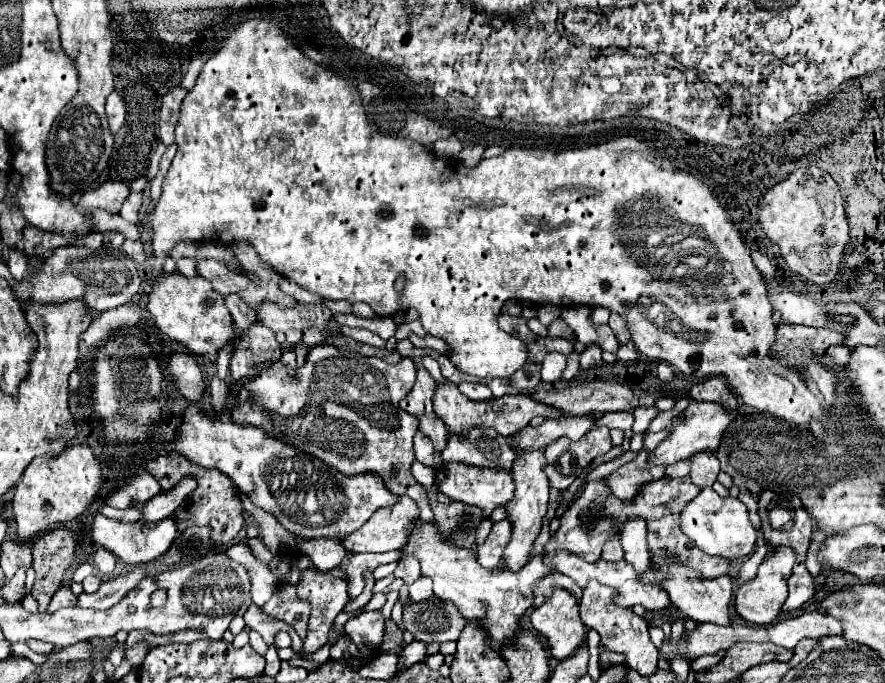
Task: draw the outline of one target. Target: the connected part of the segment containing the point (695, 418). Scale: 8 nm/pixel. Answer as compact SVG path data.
M690 401L690 405L686 407L686 411L680 415L680 421L672 423L670 435L654 449L650 451L648 463L654 465L672 465L680 459L688 459L694 453L700 451L714 451L720 445L720 435L724 431L724 427L728 427L728 423L732 421L732 411L720 407L720 403L696 403Z

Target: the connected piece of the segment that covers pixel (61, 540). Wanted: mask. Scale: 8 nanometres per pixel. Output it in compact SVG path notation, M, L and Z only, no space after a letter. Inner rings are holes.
M54 529L32 543L36 583L32 597L38 601L38 609L46 611L52 595L62 587L64 573L74 561L76 533L72 529Z

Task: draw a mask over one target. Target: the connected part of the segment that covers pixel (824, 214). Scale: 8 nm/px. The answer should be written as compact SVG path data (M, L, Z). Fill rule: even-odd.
M798 169L786 181L774 185L760 205L760 225L776 243L788 267L816 285L828 285L840 271L844 247L850 241L844 219L842 195L836 181L822 169Z

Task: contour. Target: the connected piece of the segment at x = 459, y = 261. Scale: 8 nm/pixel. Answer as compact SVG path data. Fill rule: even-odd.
M257 18L254 25L252 20L240 25L206 61L198 85L182 102L180 119L176 126L176 145L178 153L166 173L164 193L150 217L154 231L154 265L150 277L152 281L156 281L164 273L164 259L170 255L172 247L178 241L220 241L226 245L246 241L256 249L258 257L264 263L268 263L274 271L278 271L282 277L296 281L302 289L316 293L324 299L346 299L350 303L364 301L374 309L376 315L388 317L392 317L400 309L416 309L426 333L444 339L450 345L452 355L458 355L458 369L480 379L510 379L520 367L524 367L528 359L526 344L500 330L498 326L498 315L506 301L534 305L554 303L560 307L581 304L588 307L606 307L608 311L624 315L632 333L632 341L636 343L638 351L644 353L648 359L666 361L674 365L680 373L694 375L698 379L722 375L726 379L726 385L732 391L736 391L746 405L758 411L768 411L776 417L808 427L810 419L818 419L824 423L822 411L826 413L836 401L836 377L834 371L828 369L828 365L822 359L810 359L800 371L794 371L780 367L776 359L768 357L776 329L772 325L772 305L768 301L766 285L762 281L760 271L752 263L736 225L714 199L712 191L690 173L676 169L668 159L654 155L644 141L638 141L634 137L616 137L602 145L563 151L508 147L502 155L482 159L476 167L468 169L458 161L436 157L434 153L430 153L432 149L424 147L422 143L374 131L366 119L362 99L352 81L342 79L338 73L312 63L304 57L304 53L298 47L294 47L286 39L286 35L278 29L274 21ZM398 277L406 279L404 289L400 293L394 289L394 281Z

